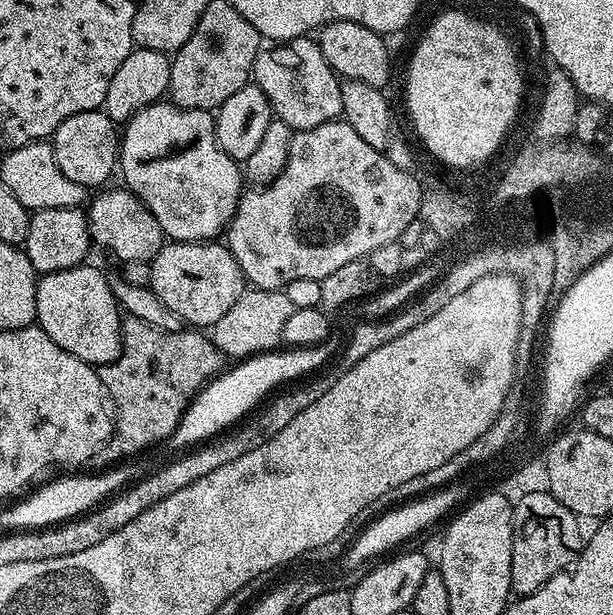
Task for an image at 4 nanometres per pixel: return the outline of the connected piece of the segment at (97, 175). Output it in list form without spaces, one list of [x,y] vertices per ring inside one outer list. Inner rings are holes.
[[[103,110],[70,114],[70,118],[66,118],[66,122],[59,124],[52,133],[50,143],[62,174],[66,174],[66,178],[78,182],[86,190],[96,190],[107,185],[112,171],[117,171],[120,158],[118,124]]]

